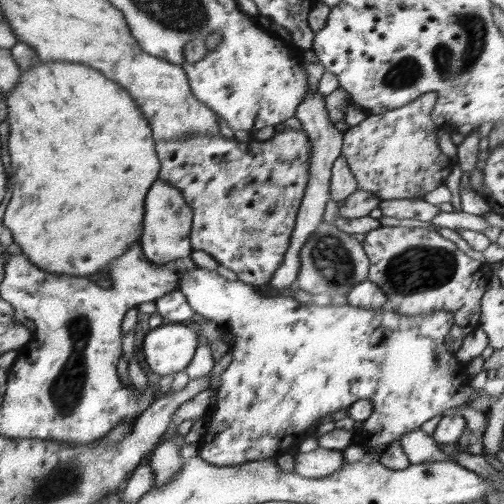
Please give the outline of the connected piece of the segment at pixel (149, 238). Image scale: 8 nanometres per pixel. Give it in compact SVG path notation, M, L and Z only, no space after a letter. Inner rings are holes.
M156 180L156 186L152 186L152 194L148 194L148 214L144 214L144 238L140 238L144 257L158 265L190 257L192 243L189 236L192 220L192 207L184 200L181 190L162 180Z

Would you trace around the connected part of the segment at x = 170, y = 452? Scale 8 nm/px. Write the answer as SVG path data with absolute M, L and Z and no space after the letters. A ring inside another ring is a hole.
M172 440L160 442L152 454L148 455L150 464L155 473L154 488L159 488L169 481L179 472L184 459L179 453L180 447Z

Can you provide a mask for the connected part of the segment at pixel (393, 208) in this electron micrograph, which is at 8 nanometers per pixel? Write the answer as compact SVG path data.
M392 199L383 200L377 206L384 216L394 218L416 218L416 220L431 221L441 213L438 205L433 205L422 199Z

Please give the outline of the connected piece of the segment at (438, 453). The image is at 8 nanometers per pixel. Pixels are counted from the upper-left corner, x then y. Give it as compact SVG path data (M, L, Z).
M420 428L414 429L399 438L410 464L426 461L455 461L452 455L446 455L431 435Z

